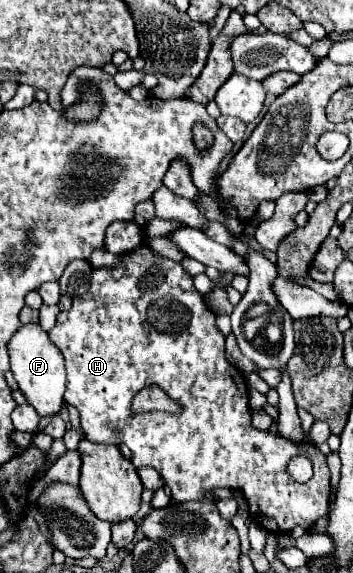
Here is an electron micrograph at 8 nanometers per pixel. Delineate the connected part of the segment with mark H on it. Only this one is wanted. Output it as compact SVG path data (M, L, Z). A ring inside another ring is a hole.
M139 245L135 251L131 251L129 255L123 257L123 261L117 267L111 269L93 269L93 277L91 277L91 287L85 295L75 297L73 299L73 307L69 311L59 311L57 315L57 325L49 331L51 341L61 349L63 357L65 357L65 365L67 365L67 391L65 391L65 403L77 407L79 415L81 415L81 427L85 431L85 439L99 443L99 445L127 445L133 453L131 463L135 465L135 469L141 467L153 467L161 473L165 485L171 489L171 501L175 503L187 503L187 501L211 501L217 503L215 497L215 489L233 489L233 491L241 491L243 497L247 499L249 505L249 513L251 519L255 523L261 523L261 527L265 527L271 533L283 533L283 531L291 531L297 525L305 525L309 527L313 521L317 521L321 515L327 513L327 505L329 505L329 495L331 495L331 485L329 485L329 467L327 467L327 457L313 445L313 443L293 443L283 439L279 433L273 431L257 431L251 425L251 411L249 411L249 391L247 391L247 383L241 371L237 371L237 367L233 367L227 357L225 357L225 335L219 331L219 327L215 325L215 313L205 305L203 295L193 287L193 277L187 275L183 271L183 267L175 261L169 259L161 259L155 257L153 253L149 253L147 245ZM149 383L157 383L161 385L173 399L179 399L179 403L183 405L183 413L179 415L171 415L165 411L147 411L147 413L133 413L131 411L131 401L133 397L147 387ZM295 455L305 455L307 459L311 459L313 463L313 477L307 483L297 483L289 477L287 473L287 461Z

